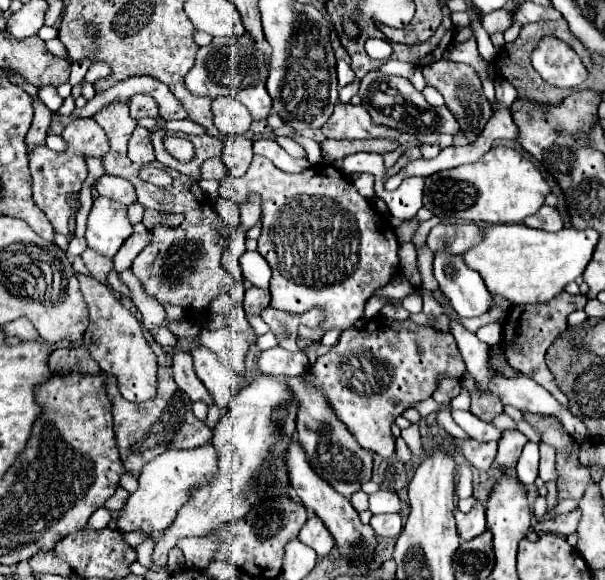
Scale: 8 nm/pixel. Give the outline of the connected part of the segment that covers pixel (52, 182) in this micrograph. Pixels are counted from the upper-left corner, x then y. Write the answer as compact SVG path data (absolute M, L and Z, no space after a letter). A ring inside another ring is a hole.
M76 118L72 120L66 130L62 132L64 142L68 144L68 148L64 152L54 152L48 146L36 146L30 152L30 172L32 172L32 196L34 196L34 204L46 214L46 218L50 220L50 224L54 226L54 230L58 234L68 234L68 220L72 216L76 216L80 202L76 202L76 206L72 206L70 198L80 194L82 182L88 176L88 168L86 168L86 158L88 156L104 156L108 152L108 138L104 134L104 130L92 120L92 118Z

